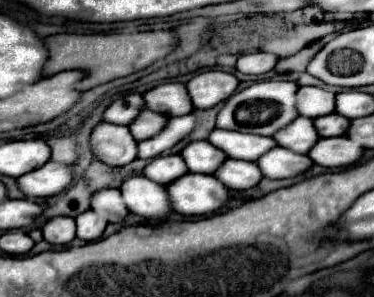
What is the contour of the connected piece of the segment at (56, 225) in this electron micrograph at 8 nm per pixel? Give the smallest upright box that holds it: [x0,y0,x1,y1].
[42,217,76,245]

